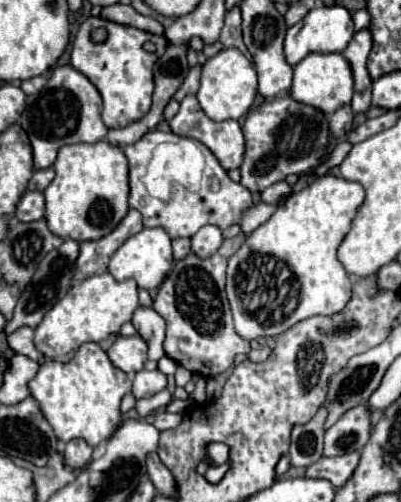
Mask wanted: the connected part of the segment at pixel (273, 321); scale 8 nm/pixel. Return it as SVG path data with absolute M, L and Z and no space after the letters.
M328 173L312 181L300 193L292 195L276 209L268 223L260 225L248 235L244 245L228 261L226 281L228 301L234 313L234 325L244 339L256 341L262 337L274 337L302 319L308 319L312 315L334 315L344 309L344 305L352 297L352 281L344 265L338 261L336 251L346 233L350 231L350 223L362 201L364 189L360 183L346 181L344 177Z

